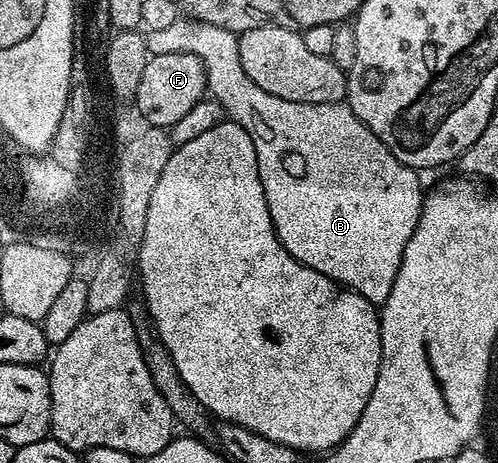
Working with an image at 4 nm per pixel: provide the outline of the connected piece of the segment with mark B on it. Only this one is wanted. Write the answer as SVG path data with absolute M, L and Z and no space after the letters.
M181 17L174 21L166 29L154 29L147 32L148 50L152 55L162 53L190 53L198 57L204 65L204 77L207 90L211 98L215 99L223 109L225 116L231 122L236 123L246 133L252 135L254 149L258 153L258 173L262 177L262 189L266 193L266 205L272 218L272 224L276 230L276 236L280 238L280 244L287 249L291 255L302 265L310 265L310 269L318 269L326 277L330 277L335 283L342 287L347 287L349 291L357 291L362 297L366 297L373 305L383 305L386 297L390 297L390 289L394 285L394 277L398 277L398 265L402 261L402 253L406 249L406 241L414 233L418 225L420 216L420 206L424 204L425 192L420 191L420 179L413 168L408 167L381 141L372 130L361 121L356 114L351 111L344 103L323 103L314 105L313 103L299 103L298 101L286 101L282 97L274 97L274 93L266 93L266 89L258 89L250 77L246 77L246 69L242 69L242 61L238 57L238 35L237 32L227 31L218 25L203 23L191 17Z

